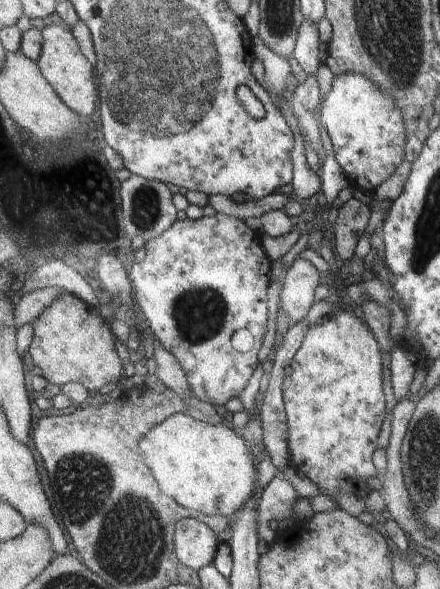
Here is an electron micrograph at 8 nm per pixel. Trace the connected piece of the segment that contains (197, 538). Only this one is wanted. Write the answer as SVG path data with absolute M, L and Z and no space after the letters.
M184 518L175 532L177 556L186 568L200 571L214 564L221 539L202 520Z

